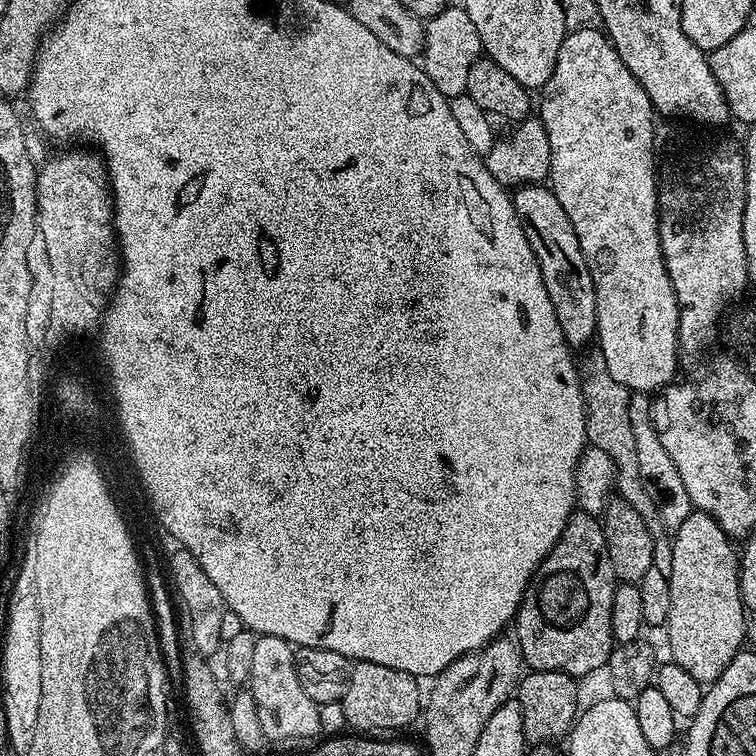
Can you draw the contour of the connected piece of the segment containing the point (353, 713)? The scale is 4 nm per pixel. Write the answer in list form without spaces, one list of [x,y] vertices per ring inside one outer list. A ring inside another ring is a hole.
[[[361,660],[352,664],[352,673],[346,686],[346,694],[342,701],[345,710],[345,722],[349,729],[360,734],[380,734],[383,728],[404,728],[412,719],[419,717],[422,712],[422,688],[418,685],[417,677],[394,670],[390,666],[378,666],[378,662]]]

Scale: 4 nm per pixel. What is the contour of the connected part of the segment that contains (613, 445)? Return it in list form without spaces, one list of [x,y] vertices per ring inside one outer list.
[[[599,346],[589,347],[582,355],[579,376],[585,396],[588,444],[593,448],[603,450],[614,461],[617,476],[617,493],[621,499],[630,503],[630,506],[641,515],[643,522],[646,523],[646,530],[649,531],[650,538],[654,542],[654,562],[652,567],[668,578],[671,573],[671,559],[673,557],[671,537],[667,528],[664,527],[661,516],[659,516],[659,509],[650,499],[643,478],[640,476],[636,443],[629,417],[631,389],[627,385],[615,382],[614,378],[610,377],[610,372],[606,370],[605,355],[602,354]]]

